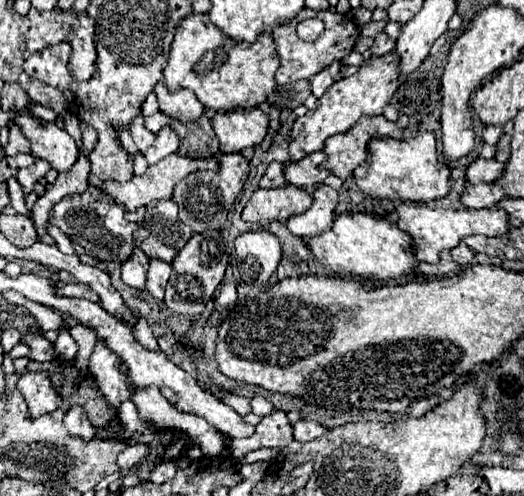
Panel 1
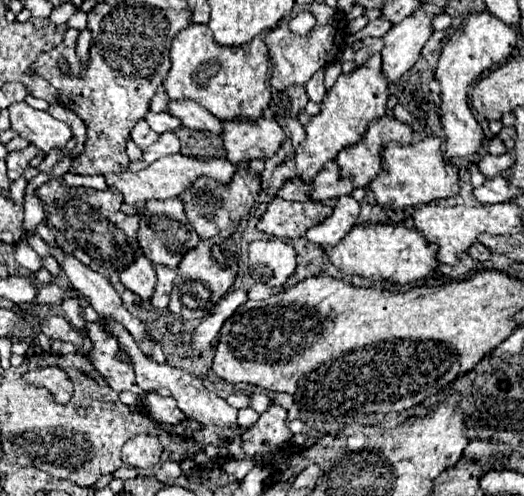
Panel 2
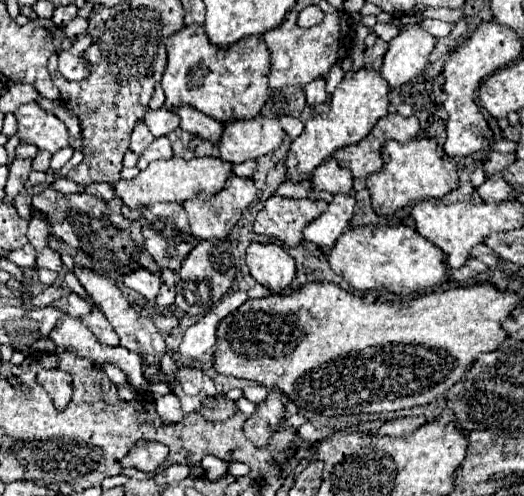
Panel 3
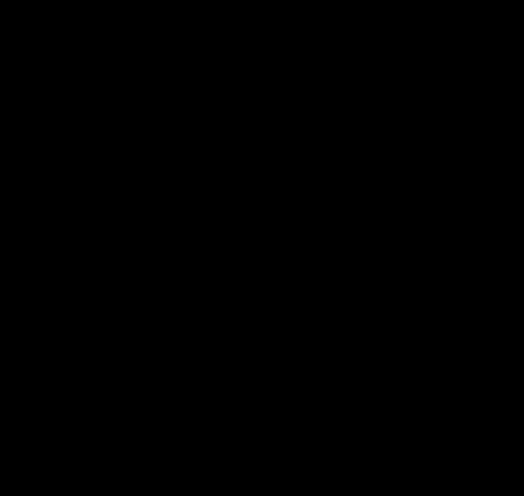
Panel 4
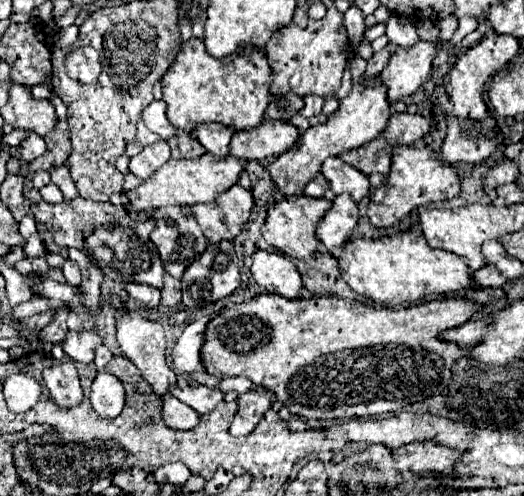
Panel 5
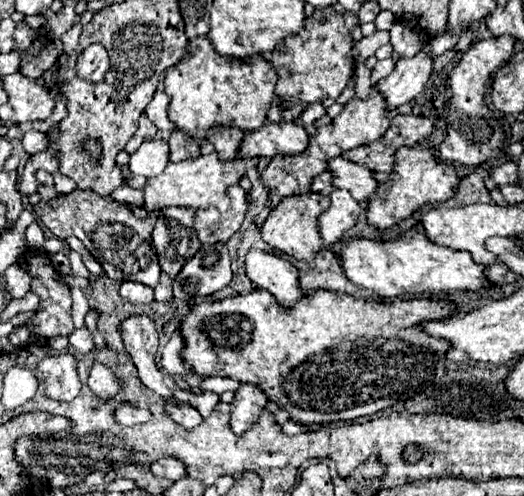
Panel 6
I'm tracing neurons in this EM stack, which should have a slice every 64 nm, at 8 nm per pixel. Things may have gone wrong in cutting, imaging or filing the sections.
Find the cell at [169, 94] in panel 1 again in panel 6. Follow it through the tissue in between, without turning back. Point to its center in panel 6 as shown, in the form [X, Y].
[227, 140]

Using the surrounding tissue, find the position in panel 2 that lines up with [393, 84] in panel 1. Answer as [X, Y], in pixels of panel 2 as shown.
[386, 83]

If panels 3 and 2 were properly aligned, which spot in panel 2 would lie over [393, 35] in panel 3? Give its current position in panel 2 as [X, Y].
[386, 34]

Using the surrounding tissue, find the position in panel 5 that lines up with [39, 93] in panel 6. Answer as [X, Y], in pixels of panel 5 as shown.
[37, 95]

